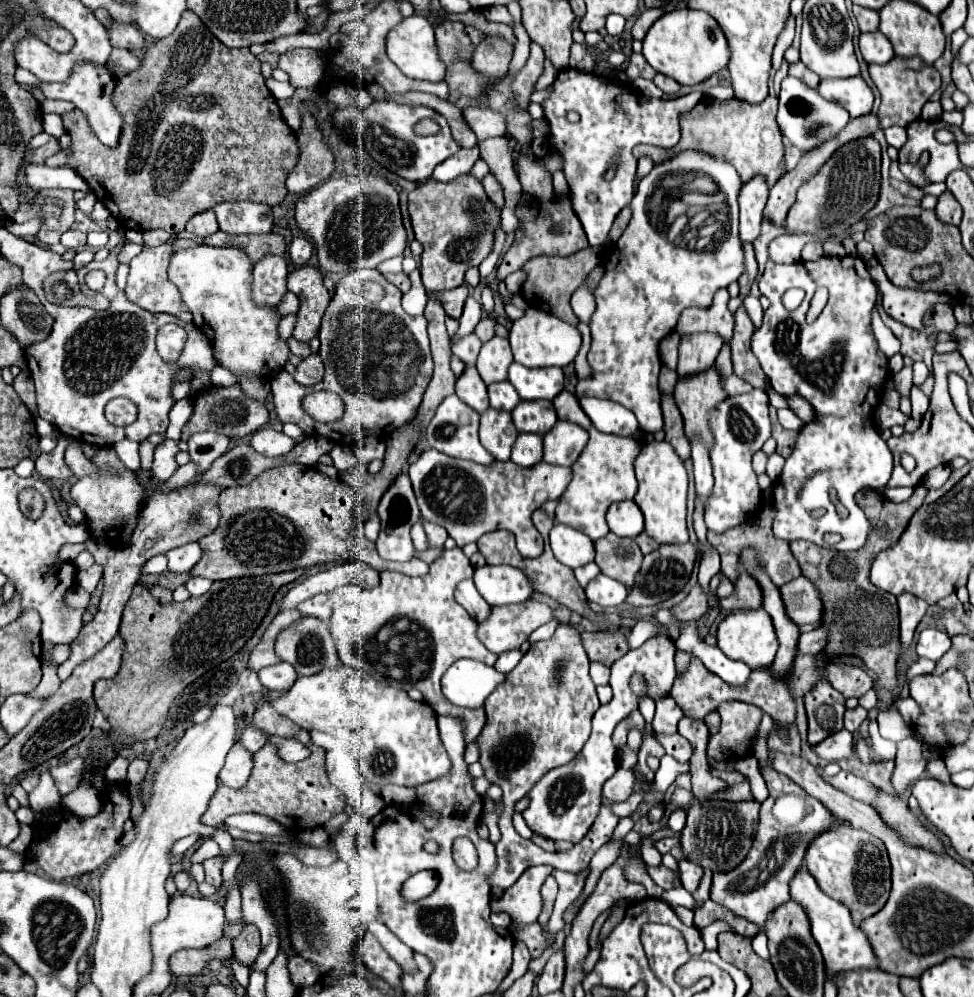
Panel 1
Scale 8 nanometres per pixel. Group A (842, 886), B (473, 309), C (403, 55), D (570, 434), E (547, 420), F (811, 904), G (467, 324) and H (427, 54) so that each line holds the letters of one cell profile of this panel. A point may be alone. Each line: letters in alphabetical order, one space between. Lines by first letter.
A
B G
C H
D
E
F

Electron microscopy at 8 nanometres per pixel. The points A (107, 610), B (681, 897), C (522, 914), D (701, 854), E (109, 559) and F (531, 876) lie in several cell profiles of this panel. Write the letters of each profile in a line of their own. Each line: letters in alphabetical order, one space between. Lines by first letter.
A E
B
C F
D

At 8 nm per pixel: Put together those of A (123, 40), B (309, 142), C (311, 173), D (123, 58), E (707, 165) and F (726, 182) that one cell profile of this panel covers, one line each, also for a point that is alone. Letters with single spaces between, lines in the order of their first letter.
A
B C
D
E F

